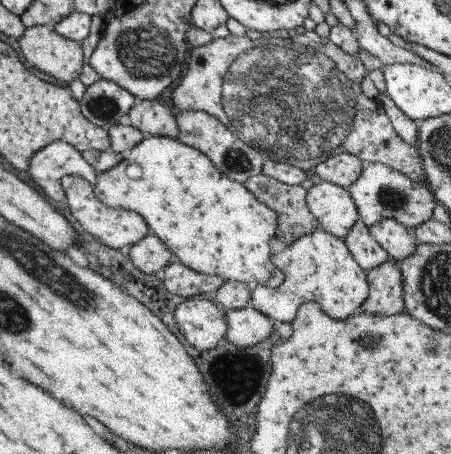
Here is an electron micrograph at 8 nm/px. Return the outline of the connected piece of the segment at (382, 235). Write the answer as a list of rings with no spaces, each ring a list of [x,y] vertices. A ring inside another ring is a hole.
[[[386,219],[369,228],[372,238],[396,262],[402,262],[417,248],[414,236],[400,222]]]

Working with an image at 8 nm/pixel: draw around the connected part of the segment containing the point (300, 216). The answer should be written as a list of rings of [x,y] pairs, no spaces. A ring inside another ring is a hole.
[[[261,173],[248,178],[248,181],[244,182],[244,186],[259,202],[278,213],[278,227],[275,236],[283,244],[290,245],[296,242],[298,238],[321,228],[312,212],[308,209],[306,201],[308,192],[301,185],[283,184]]]

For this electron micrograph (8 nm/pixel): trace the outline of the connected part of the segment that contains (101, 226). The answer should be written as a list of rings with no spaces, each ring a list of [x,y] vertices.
[[[66,175],[62,177],[61,185],[70,212],[85,230],[95,236],[96,239],[110,244],[110,248],[126,248],[127,250],[145,236],[152,234],[144,218],[137,212],[126,209],[113,209],[100,202],[95,195],[93,184],[90,184],[85,178],[78,175]]]

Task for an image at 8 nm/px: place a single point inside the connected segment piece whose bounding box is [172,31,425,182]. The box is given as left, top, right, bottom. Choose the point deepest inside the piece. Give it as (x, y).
(298, 100)

